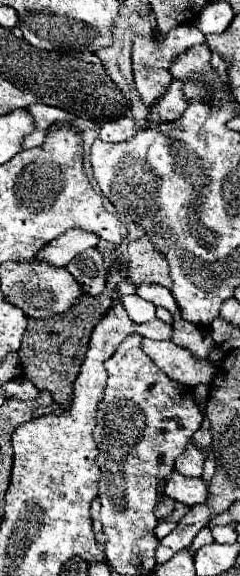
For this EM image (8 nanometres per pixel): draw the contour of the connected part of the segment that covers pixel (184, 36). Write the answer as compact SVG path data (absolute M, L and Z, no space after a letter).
M194 25L190 27L176 27L172 29L166 39L146 39L146 37L134 37L134 45L132 45L132 67L134 67L134 81L136 81L136 87L142 95L142 101L148 105L152 101L156 101L164 91L166 87L170 85L172 81L172 75L170 75L170 63L176 59L176 55L184 53L186 49L194 47L194 45L202 45L204 43L204 35L202 31L198 31Z

